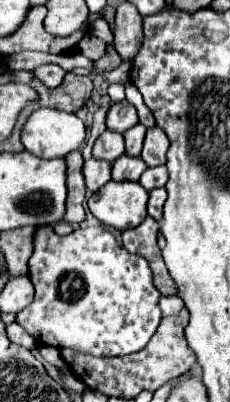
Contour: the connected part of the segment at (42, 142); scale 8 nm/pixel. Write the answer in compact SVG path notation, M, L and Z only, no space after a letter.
M39 108L31 114L21 132L25 150L39 158L65 158L85 144L87 128L75 114Z

